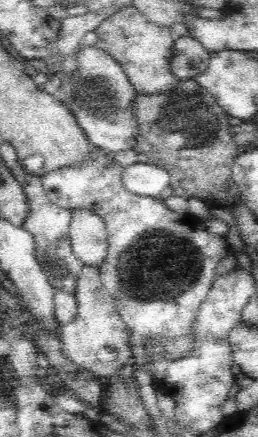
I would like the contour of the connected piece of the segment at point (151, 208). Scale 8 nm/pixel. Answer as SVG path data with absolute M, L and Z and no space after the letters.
M92 148L82 164L50 170L42 176L42 182L48 198L60 204L62 208L70 212L76 208L88 208L104 218L108 232L108 252L100 264L102 284L114 298L116 312L120 314L122 322L132 332L132 358L136 362L136 370L148 372L148 348L158 348L162 354L166 354L166 358L172 360L188 356L188 352L194 346L194 330L200 306L206 302L208 292L212 290L212 284L218 278L216 268L220 260L224 260L224 256L228 256L232 248L222 234L210 232L200 218L190 220L190 214L174 216L164 206L164 200L154 196L138 196L126 190L122 184L122 170L124 166L114 160L114 154Z

